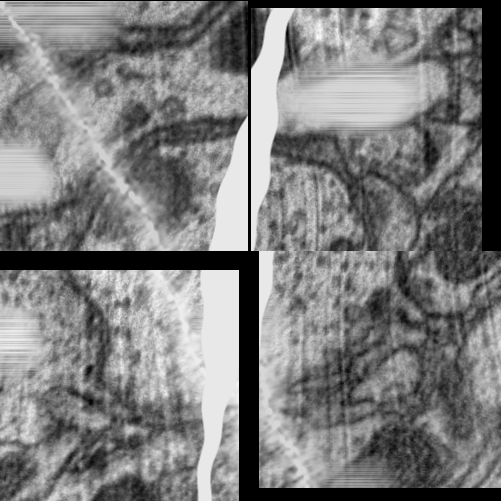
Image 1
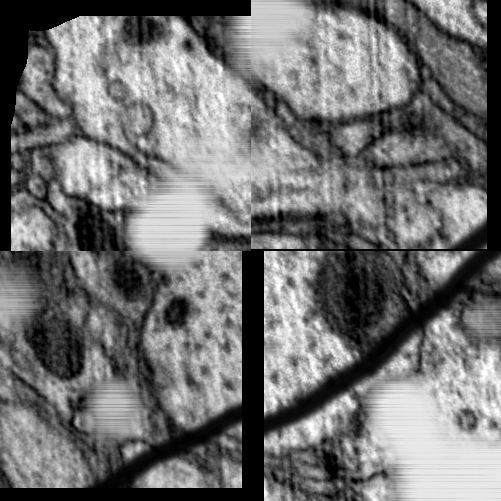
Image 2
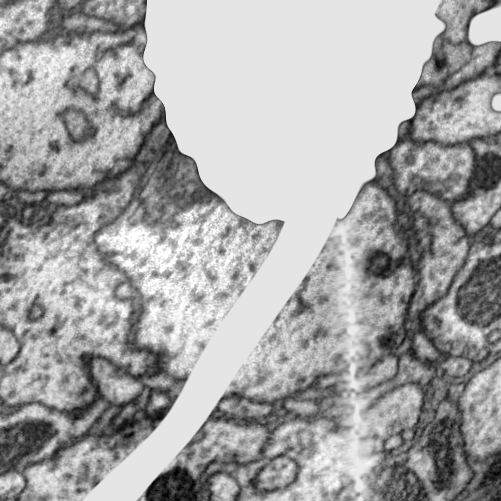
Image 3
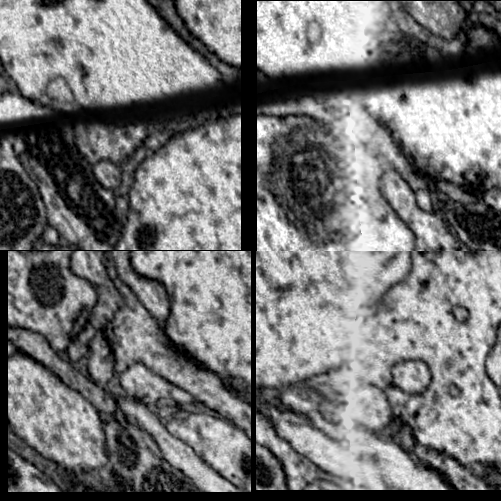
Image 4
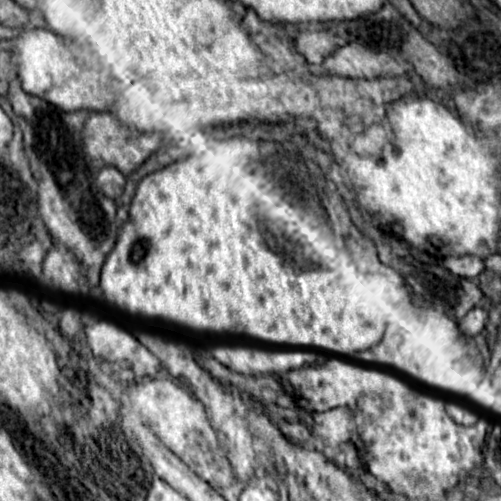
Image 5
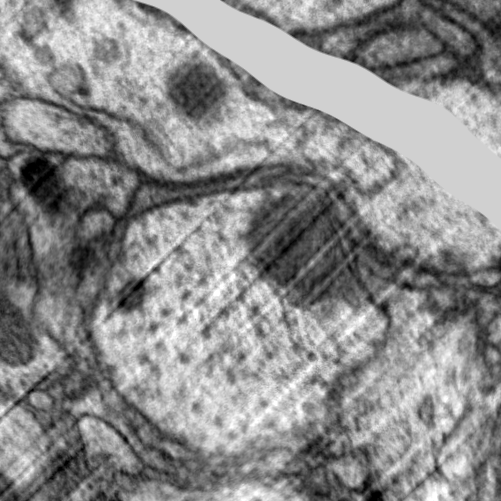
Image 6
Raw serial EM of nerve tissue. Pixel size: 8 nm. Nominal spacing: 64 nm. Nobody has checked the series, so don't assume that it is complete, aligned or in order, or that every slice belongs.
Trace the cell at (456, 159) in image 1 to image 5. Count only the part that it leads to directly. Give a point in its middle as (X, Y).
(76, 217)

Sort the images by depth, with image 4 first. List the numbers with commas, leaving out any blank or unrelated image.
4, 5, 2, 6, 3, 1

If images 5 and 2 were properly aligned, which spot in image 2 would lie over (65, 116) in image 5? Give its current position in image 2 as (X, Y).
(108, 216)

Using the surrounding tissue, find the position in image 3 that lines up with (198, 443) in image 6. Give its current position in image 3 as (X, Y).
(300, 376)

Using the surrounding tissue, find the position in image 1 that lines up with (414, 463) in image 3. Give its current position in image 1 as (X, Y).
(420, 426)

